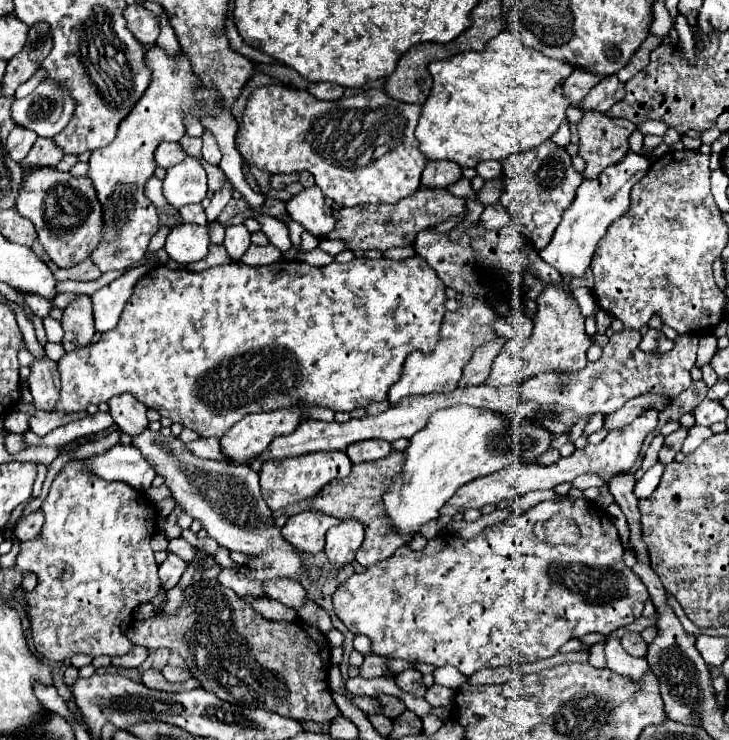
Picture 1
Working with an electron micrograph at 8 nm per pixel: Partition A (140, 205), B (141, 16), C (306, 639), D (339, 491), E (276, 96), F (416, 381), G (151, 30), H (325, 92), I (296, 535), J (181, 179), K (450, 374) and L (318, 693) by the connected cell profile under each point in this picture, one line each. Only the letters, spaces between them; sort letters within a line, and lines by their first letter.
A
B G
C L
D
E
F K
H
I
J

